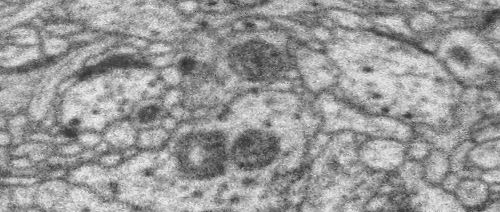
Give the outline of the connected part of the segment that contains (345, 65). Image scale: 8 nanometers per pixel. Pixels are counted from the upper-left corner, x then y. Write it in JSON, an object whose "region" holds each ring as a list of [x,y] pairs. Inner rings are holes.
{"region":[[[334,25],[331,31],[332,35],[324,43],[323,51],[341,71],[337,83],[345,91],[345,101],[349,105],[361,107],[373,115],[395,117],[407,125],[423,123],[435,131],[449,129],[459,123],[455,117],[455,103],[459,103],[463,85],[431,53],[425,53],[407,41],[399,41],[375,31],[351,30]],[[429,71],[433,73],[433,79],[427,81]]]}

